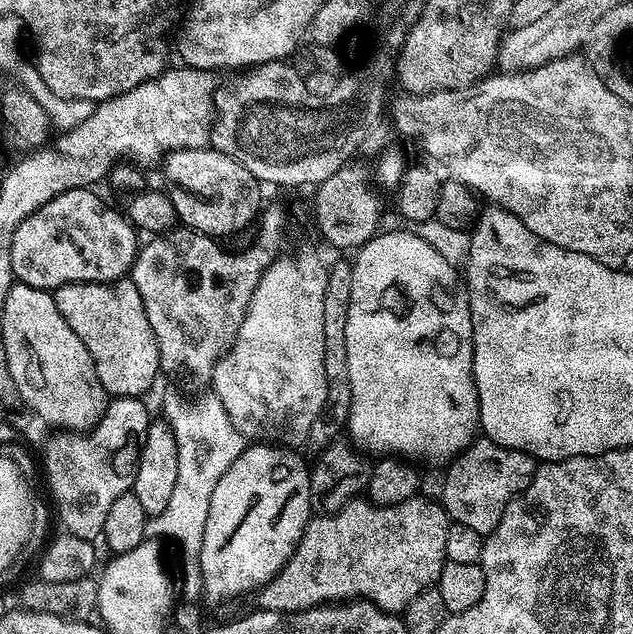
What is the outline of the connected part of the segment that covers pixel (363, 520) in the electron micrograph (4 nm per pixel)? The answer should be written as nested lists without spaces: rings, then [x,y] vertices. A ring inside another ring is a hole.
[[[358,497],[351,500],[347,505],[343,505],[343,509],[339,509],[335,513],[310,518],[309,523],[303,529],[303,537],[297,542],[297,547],[293,550],[293,556],[287,561],[287,565],[283,565],[283,569],[279,573],[275,573],[275,577],[271,577],[271,581],[267,581],[256,592],[256,606],[262,611],[306,611],[326,603],[365,599],[368,603],[374,603],[376,607],[381,607],[385,611],[403,612],[405,606],[415,597],[418,597],[419,593],[423,593],[424,590],[432,588],[436,584],[439,573],[447,562],[445,554],[447,553],[447,529],[451,522],[449,514],[445,512],[440,502],[433,500],[432,503],[429,499],[421,498],[414,497],[403,501],[399,505],[381,505],[370,501],[368,498]]]

